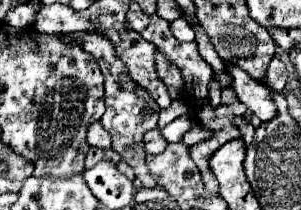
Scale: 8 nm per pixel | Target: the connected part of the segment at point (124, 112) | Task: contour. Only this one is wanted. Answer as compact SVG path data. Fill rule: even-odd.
M75 32L75 34L65 34L63 36L65 42L81 42L81 46L93 54L101 66L101 72L105 76L105 104L107 104L107 110L105 114L101 116L101 124L103 128L111 134L113 138L113 144L111 148L119 154L123 154L123 158L127 160L127 156L131 156L131 166L143 166L145 164L145 150L143 150L143 134L151 128L157 126L157 118L159 118L159 112L155 108L157 102L151 98L151 94L141 88L137 82L131 80L129 72L127 72L127 66L121 58L115 56L115 44L103 36L103 34L97 34L97 32Z

